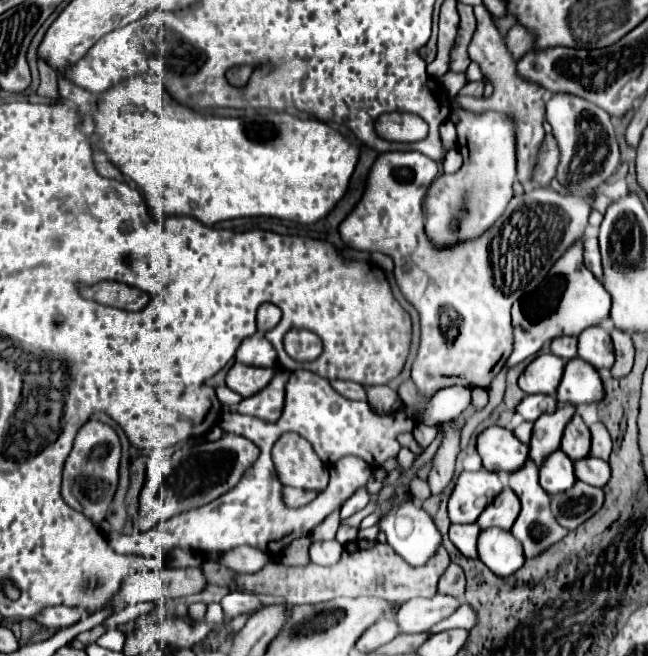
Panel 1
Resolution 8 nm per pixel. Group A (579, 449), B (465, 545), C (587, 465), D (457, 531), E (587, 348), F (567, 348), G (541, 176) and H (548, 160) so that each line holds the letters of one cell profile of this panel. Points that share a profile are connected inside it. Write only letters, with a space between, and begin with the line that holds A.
A
B D
C
E
F
G H

